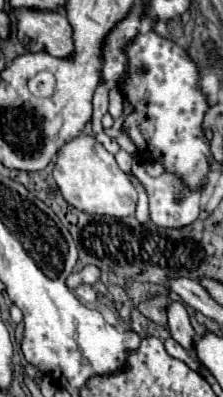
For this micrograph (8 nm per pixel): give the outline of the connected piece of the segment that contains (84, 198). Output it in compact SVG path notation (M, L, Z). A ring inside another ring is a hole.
M79 134L79 138L73 138L71 142L67 142L67 146L63 146L63 150L59 150L53 168L53 178L63 200L81 212L113 218L127 218L135 214L135 186L117 166L113 154L109 154L91 134Z

